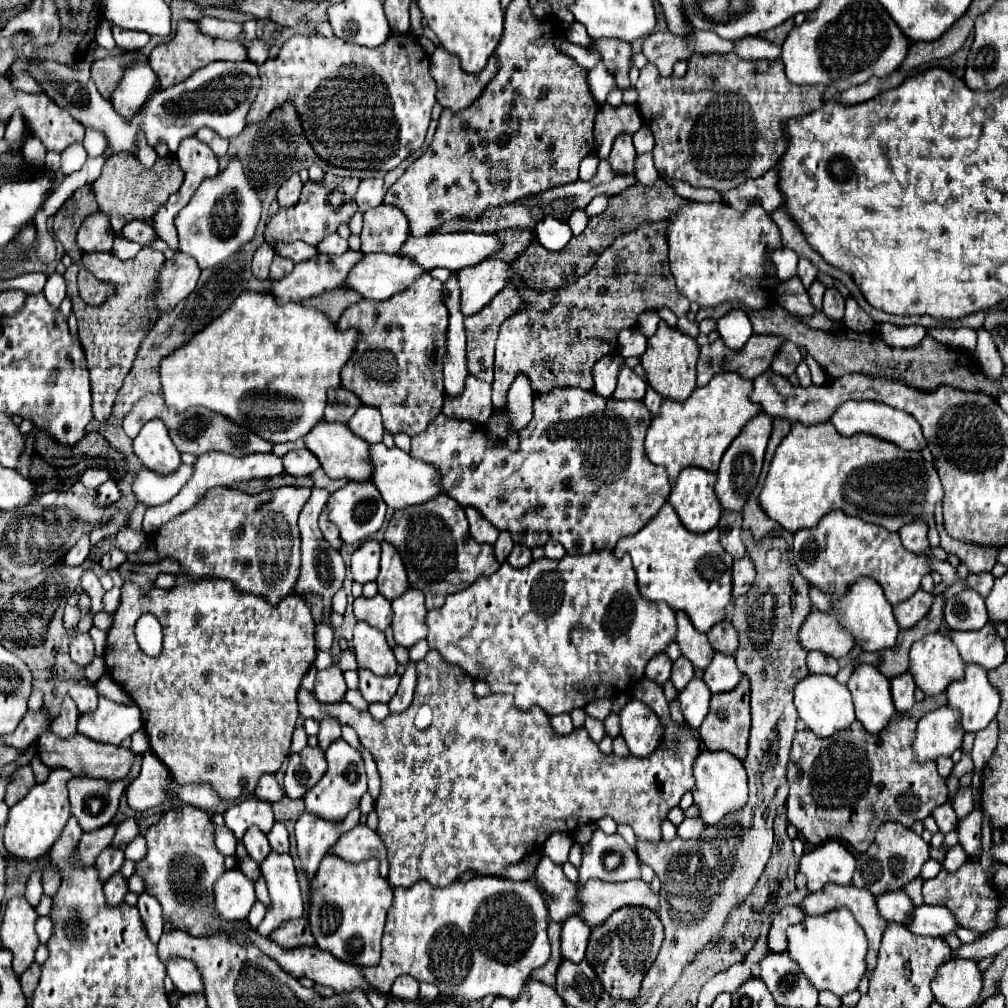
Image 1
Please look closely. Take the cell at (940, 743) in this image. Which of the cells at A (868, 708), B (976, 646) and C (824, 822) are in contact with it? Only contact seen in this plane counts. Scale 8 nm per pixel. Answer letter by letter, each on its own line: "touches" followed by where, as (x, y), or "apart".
A: apart
B: apart
C: touches (912, 749)

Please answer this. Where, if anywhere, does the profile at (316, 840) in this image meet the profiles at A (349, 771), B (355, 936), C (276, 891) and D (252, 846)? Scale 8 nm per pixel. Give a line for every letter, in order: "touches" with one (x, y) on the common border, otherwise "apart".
A: touches (330, 821)
B: touches (315, 879)
C: touches (303, 899)
D: apart

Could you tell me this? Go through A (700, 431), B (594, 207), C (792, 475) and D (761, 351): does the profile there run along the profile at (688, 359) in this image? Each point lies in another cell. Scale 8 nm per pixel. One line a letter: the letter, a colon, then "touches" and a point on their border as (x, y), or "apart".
A: touches (680, 400)
B: apart
C: apart
D: touches (696, 364)

